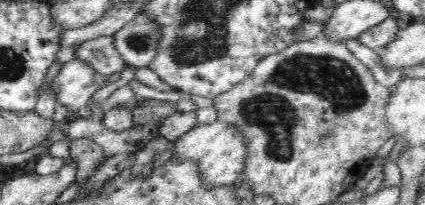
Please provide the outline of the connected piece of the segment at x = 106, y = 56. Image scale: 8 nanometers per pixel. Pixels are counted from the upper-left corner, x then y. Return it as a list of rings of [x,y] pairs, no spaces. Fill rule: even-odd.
[[[113,36],[86,40],[79,43],[75,49],[75,58],[89,64],[98,74],[110,75],[130,68],[116,52]]]

